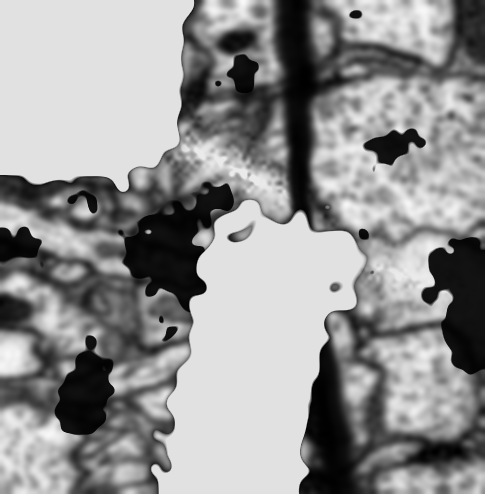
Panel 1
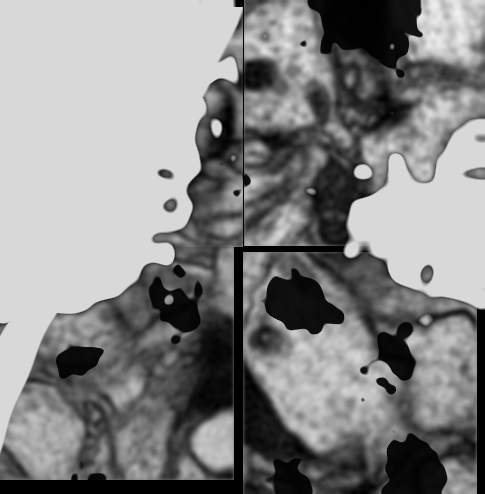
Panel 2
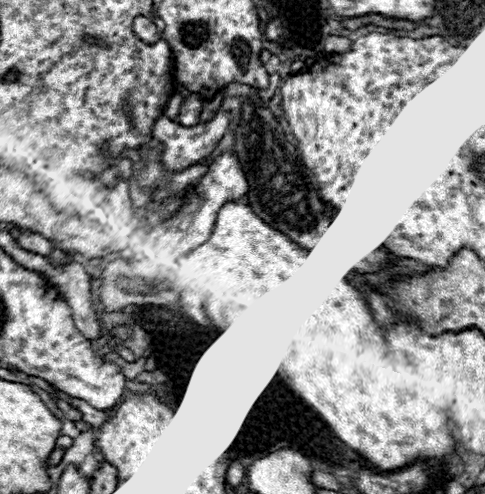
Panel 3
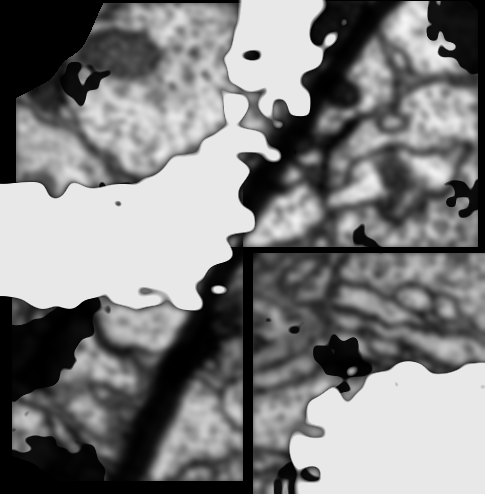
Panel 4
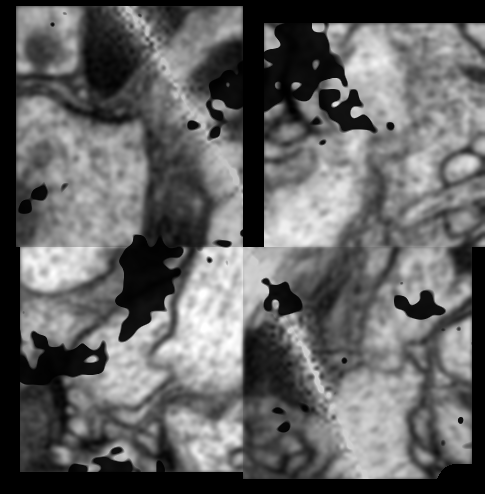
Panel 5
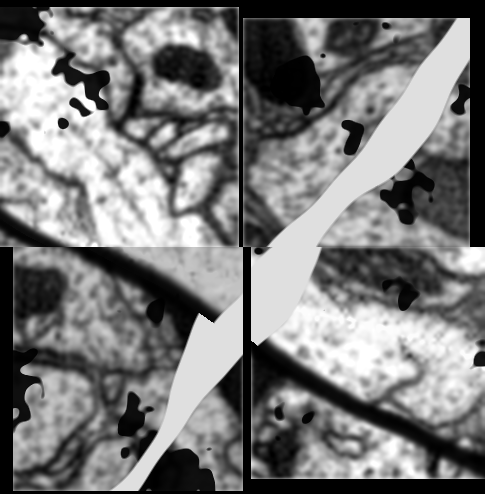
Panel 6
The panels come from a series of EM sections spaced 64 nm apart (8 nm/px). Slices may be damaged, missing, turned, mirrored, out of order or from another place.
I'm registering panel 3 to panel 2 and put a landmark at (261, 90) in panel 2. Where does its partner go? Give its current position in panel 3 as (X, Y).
(195, 49)

